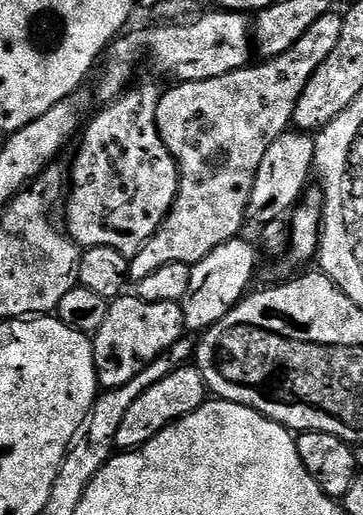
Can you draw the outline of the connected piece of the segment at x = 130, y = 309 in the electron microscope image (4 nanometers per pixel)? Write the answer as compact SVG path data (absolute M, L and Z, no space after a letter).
M136 296L112 299L103 328L99 328L91 338L98 383L105 390L127 384L127 380L139 376L147 364L168 355L169 349L182 341L185 333L185 317L179 302L148 302Z

